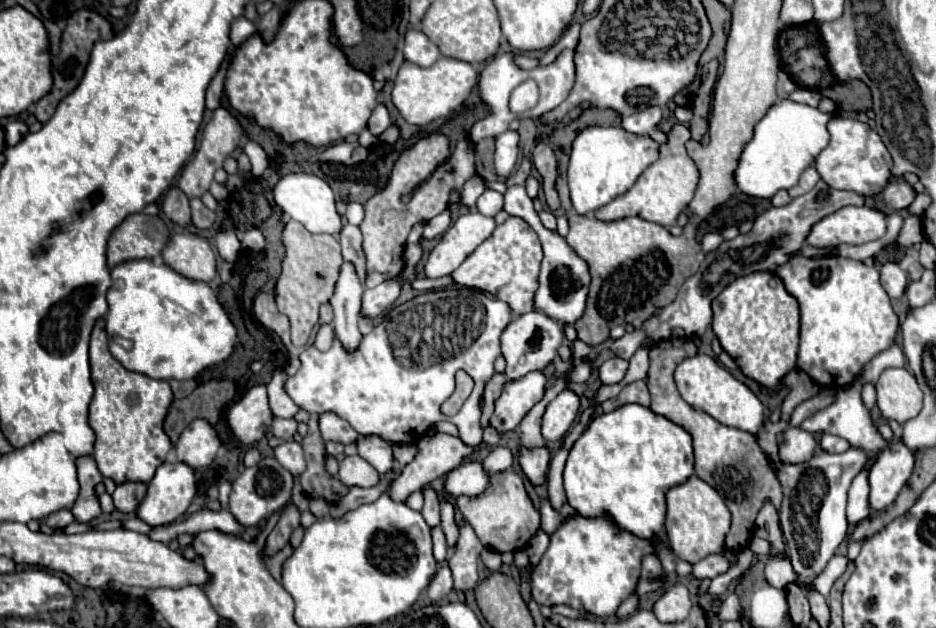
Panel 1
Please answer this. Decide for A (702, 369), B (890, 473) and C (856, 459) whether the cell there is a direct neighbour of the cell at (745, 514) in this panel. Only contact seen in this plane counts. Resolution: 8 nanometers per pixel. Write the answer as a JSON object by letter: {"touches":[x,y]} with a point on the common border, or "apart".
{"A":{"touches":[700,409]},"B":"apart","C":{"touches":[781,489]}}

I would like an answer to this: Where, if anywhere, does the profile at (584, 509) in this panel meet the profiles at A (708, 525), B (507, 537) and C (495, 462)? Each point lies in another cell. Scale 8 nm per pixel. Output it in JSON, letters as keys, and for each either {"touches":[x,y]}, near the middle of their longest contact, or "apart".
{"A":{"touches":[666,501]},"B":"apart","C":"apart"}

